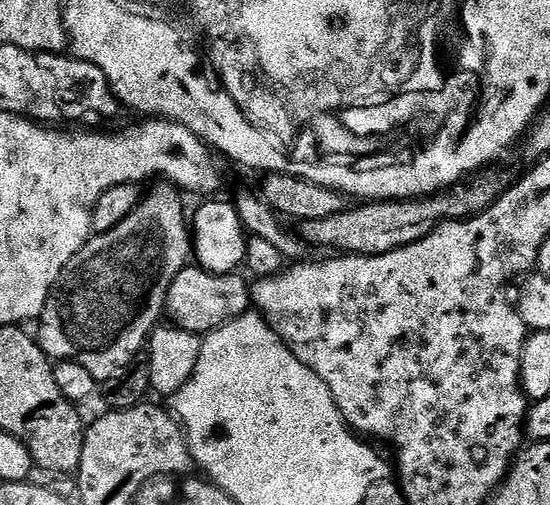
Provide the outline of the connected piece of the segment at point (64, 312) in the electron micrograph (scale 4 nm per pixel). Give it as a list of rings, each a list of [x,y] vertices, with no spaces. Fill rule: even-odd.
[[[160,181],[158,184],[152,185],[151,188],[152,190],[148,194],[146,191],[140,197],[139,202],[133,208],[133,212],[129,212],[129,216],[125,216],[125,220],[121,220],[121,224],[117,224],[117,228],[109,228],[109,232],[94,235],[84,244],[81,252],[77,252],[77,256],[73,256],[73,260],[69,260],[69,264],[61,272],[59,283],[55,285],[55,289],[51,292],[51,299],[45,304],[43,313],[37,319],[37,327],[39,326],[37,341],[39,347],[47,353],[48,358],[55,362],[76,362],[81,364],[81,368],[86,368],[89,376],[93,376],[96,383],[99,384],[105,380],[113,380],[113,376],[121,376],[121,372],[125,372],[127,365],[140,357],[141,351],[146,347],[151,337],[151,331],[160,325],[161,319],[164,317],[167,309],[169,288],[173,284],[177,272],[181,272],[183,267],[188,265],[193,254],[193,238],[189,233],[189,218],[188,215],[187,218],[183,215],[184,195],[170,182]]]

